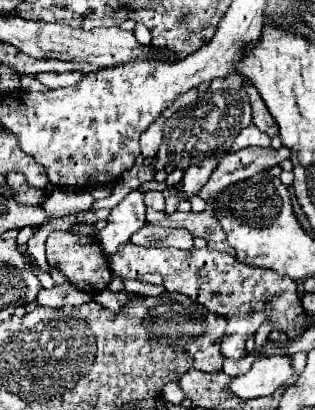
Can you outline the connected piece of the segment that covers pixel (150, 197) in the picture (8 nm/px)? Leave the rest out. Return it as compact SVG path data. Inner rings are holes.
M146 192L144 202L146 202L146 206L150 206L154 210L162 210L164 208L164 194L162 192Z

